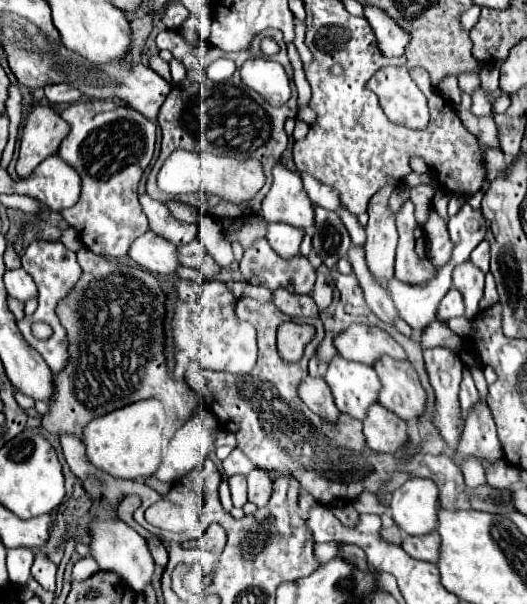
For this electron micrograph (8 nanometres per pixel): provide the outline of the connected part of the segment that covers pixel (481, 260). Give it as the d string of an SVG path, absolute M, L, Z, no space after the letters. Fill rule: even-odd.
M484 240L484 242L480 242L480 244L478 244L478 248L472 252L470 262L472 262L474 266L478 266L484 274L488 274L488 272L490 272L490 246L488 246L488 242L486 242L486 240Z

